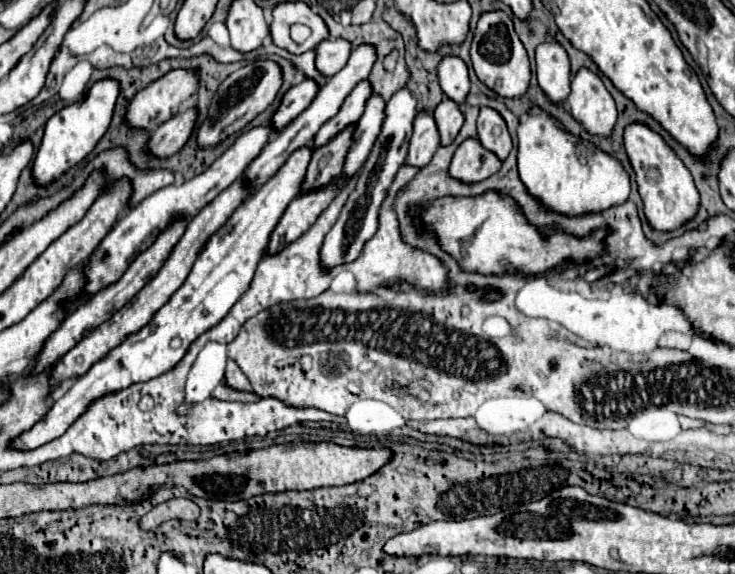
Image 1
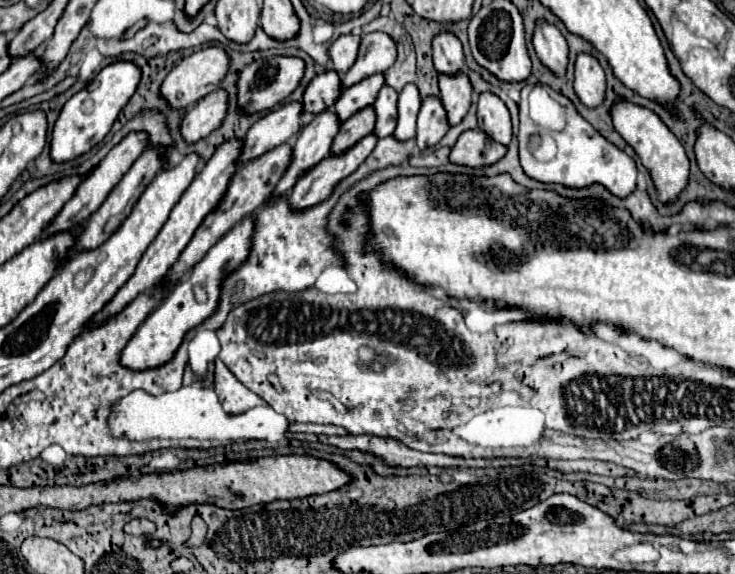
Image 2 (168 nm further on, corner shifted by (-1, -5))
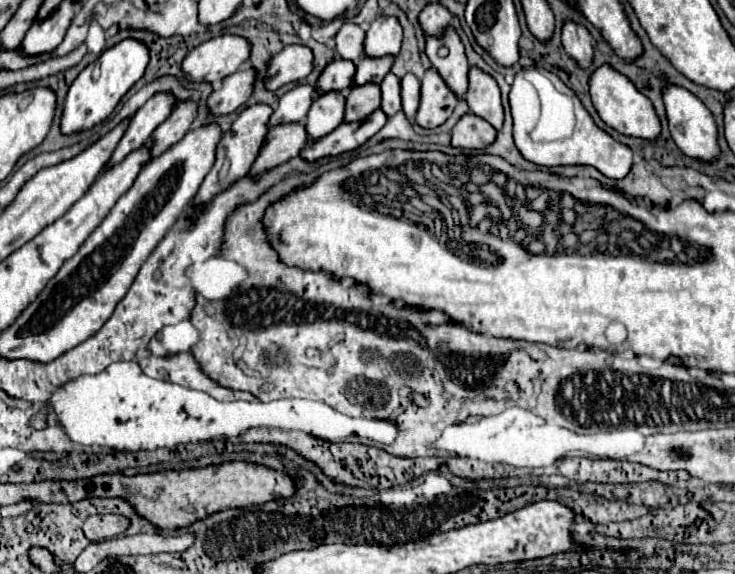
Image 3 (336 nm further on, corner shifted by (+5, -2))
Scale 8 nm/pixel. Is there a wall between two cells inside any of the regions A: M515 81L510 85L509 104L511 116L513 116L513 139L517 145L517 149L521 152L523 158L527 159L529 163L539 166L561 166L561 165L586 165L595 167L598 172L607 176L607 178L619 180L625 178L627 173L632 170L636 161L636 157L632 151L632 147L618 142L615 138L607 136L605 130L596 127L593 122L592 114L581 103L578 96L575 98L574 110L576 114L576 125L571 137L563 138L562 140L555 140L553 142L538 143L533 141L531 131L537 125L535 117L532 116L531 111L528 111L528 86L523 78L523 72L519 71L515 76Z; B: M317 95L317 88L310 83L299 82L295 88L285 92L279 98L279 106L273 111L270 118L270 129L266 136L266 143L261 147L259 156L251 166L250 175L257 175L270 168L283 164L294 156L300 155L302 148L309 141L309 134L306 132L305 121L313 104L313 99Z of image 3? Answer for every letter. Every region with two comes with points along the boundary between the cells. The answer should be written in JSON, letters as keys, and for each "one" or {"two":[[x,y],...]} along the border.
{"A":"one","B":{"two":[[304,122],[301,120],[279,123],[270,127]]}}

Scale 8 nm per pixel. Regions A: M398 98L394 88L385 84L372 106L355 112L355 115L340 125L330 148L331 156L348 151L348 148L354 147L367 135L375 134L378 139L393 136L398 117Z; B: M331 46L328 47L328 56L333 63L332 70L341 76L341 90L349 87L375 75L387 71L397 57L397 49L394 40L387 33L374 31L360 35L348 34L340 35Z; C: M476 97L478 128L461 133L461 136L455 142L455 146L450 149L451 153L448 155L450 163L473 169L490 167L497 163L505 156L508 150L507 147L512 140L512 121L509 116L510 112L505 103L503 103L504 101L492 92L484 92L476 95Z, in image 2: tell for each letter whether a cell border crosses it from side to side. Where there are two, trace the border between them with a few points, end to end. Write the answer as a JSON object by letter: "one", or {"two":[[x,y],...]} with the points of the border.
{"A":{"two":[[372,105],[375,116],[373,133]]},"B":{"two":[[360,36],[356,59],[341,77]]},"C":{"two":[[478,127],[490,138],[500,142],[506,148]]}}

